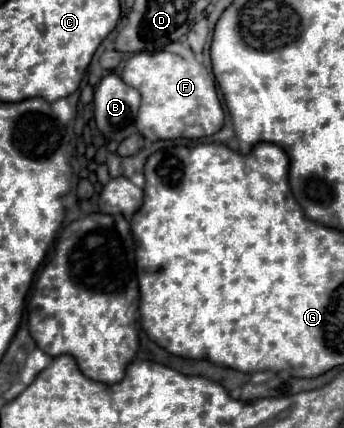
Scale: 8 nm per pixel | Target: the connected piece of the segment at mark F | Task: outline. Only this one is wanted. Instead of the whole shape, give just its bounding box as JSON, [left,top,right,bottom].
[120,43,224,141]

